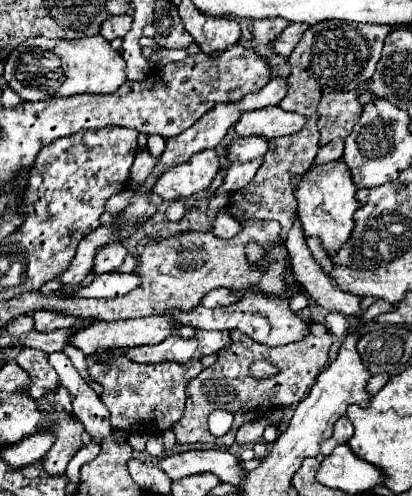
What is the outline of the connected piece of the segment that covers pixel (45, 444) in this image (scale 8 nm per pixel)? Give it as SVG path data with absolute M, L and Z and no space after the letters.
M27 436L21 444L13 444L1 452L1 458L13 470L21 470L29 464L35 464L53 444L53 436Z

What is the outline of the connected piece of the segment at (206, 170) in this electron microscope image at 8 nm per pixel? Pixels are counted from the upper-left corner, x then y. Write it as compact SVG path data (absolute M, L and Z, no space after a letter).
M215 150L193 154L187 162L165 170L153 184L153 192L167 202L193 196L209 188L213 176L219 170L219 156Z

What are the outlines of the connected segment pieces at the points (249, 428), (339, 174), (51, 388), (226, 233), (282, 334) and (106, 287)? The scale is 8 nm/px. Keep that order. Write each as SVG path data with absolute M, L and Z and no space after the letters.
M261 418L261 420L255 420L255 422L245 422L245 424L237 430L237 442L239 442L239 444L253 444L255 440L261 440L265 426L270 424L267 418Z
M341 160L309 168L295 190L295 198L299 202L299 220L303 224L305 236L319 238L327 256L333 258L337 250L351 238L351 232L355 228L353 216L361 208L361 202L357 200L357 184L353 182L349 166Z
M21 348L17 355L17 364L31 376L29 396L41 398L41 394L55 392L57 372L49 366L45 352L32 348Z
M221 208L215 216L215 222L213 222L213 234L219 238L231 238L239 232L239 226L241 226L239 220L233 218L227 208Z
M247 290L241 300L237 300L231 306L225 306L225 308L197 306L189 312L173 310L169 314L173 314L173 318L179 324L197 326L201 330L233 330L233 328L237 328L237 330L245 332L249 338L253 338L255 342L267 344L267 346L285 346L291 342L301 342L309 336L309 322L301 320L297 314L293 314L289 310L287 298L267 298L253 290Z
M107 272L101 276L95 276L89 286L77 288L69 296L79 298L121 298L135 290L141 284L141 276L137 272Z

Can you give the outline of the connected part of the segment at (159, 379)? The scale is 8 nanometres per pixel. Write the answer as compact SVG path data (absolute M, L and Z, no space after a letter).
M99 350L87 356L87 370L93 382L103 386L101 400L111 412L111 426L113 430L123 432L165 432L169 430L185 410L185 390L189 380L197 378L203 370L203 364L199 360L189 360L187 364L181 362L159 362L159 364L137 364L129 360L127 356L111 356L115 350Z

